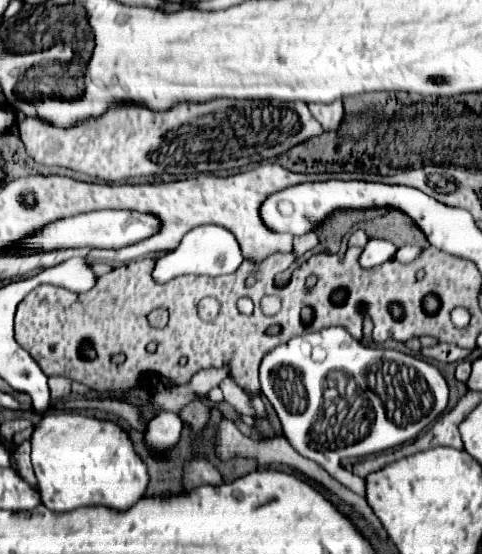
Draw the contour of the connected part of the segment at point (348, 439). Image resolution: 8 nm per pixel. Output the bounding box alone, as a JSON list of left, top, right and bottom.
[259,328,447,480]

